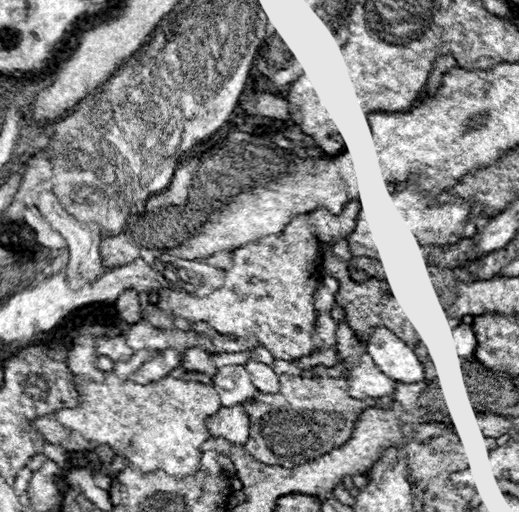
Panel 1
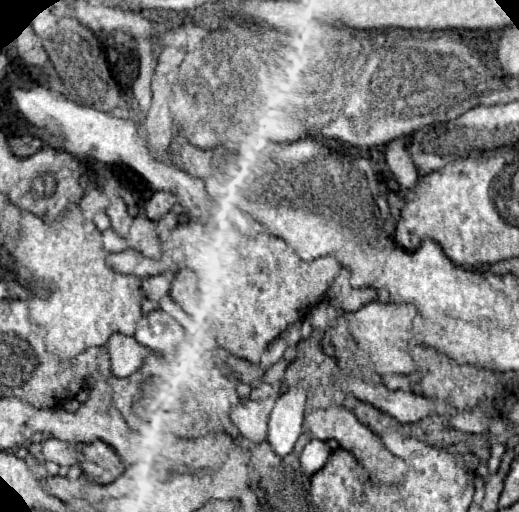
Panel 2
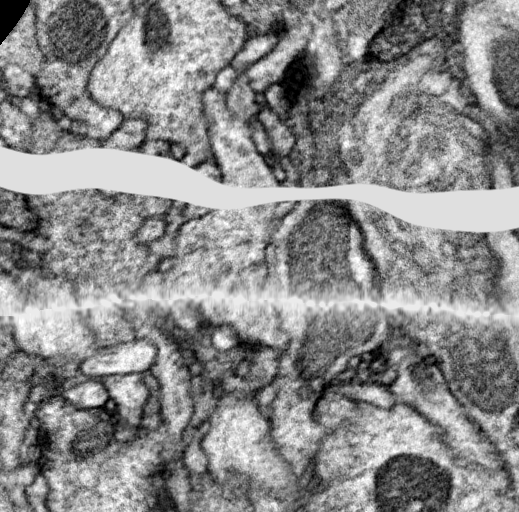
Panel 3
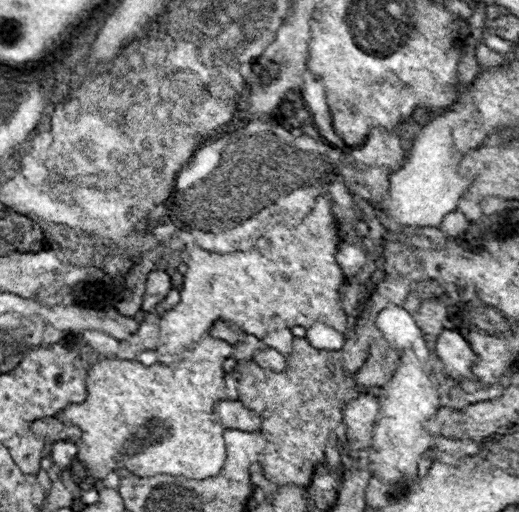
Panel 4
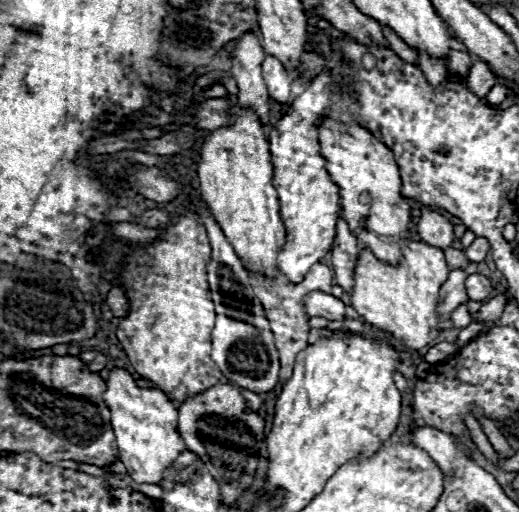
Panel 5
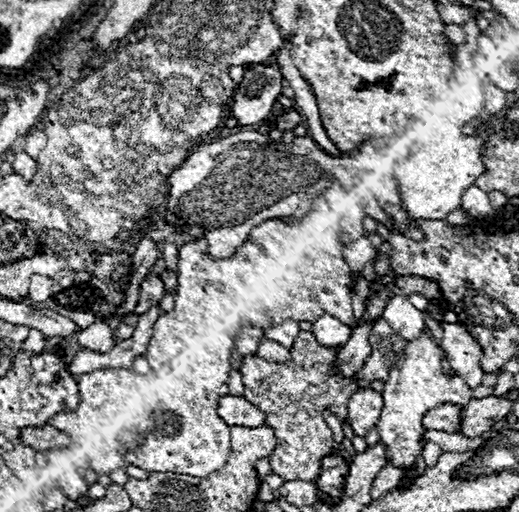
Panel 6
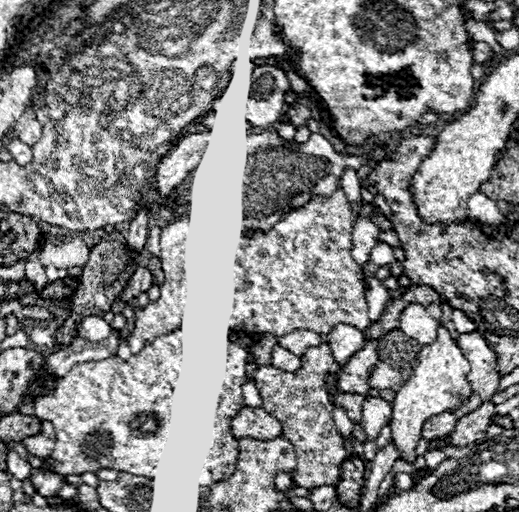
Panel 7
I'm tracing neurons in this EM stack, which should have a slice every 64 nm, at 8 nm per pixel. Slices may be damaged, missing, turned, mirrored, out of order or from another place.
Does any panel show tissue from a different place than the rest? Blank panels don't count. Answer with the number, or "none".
5

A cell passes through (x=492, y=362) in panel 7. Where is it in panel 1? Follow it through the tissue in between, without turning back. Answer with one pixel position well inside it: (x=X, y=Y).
(x=464, y=340)

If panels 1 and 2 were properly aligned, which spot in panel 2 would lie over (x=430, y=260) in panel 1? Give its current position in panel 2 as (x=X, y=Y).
(x=348, y=375)

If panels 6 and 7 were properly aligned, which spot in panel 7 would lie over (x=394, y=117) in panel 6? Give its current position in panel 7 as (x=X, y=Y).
(x=412, y=113)

